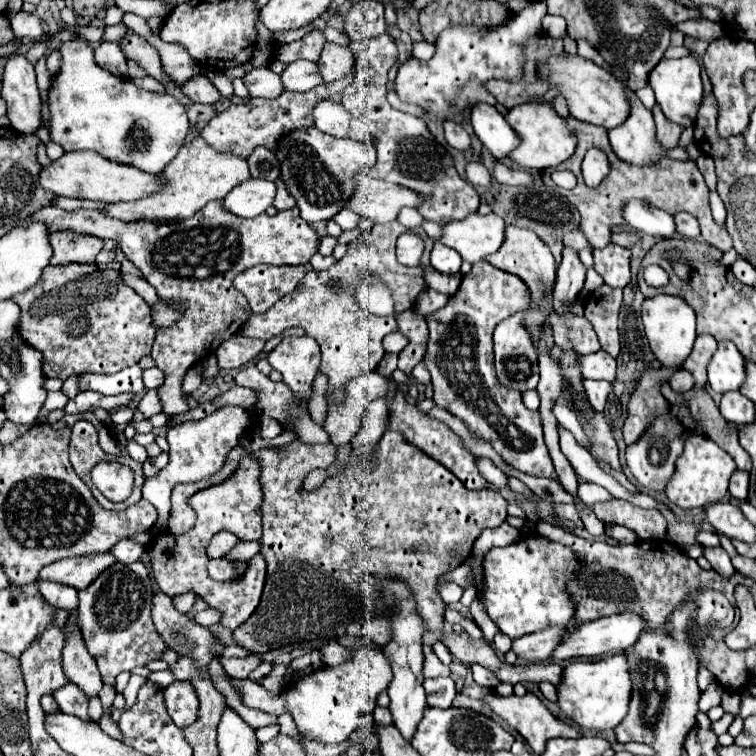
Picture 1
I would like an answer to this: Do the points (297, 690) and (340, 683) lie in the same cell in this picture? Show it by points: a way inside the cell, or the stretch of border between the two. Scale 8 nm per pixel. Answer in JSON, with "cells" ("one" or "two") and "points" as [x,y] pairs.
{"cells":"one","points":[[318,693]]}

